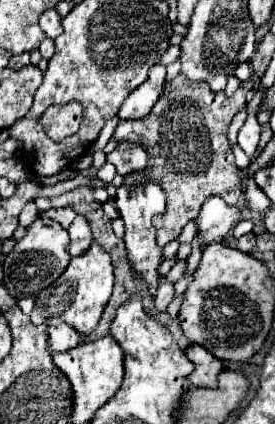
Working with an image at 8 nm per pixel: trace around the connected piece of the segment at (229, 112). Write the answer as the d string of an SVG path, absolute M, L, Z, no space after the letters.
M176 77L162 91L150 115L140 121L118 123L114 135L120 141L134 141L148 147L150 161L144 173L164 185L166 211L162 217L156 217L156 239L160 247L180 235L182 227L200 213L208 197L220 195L228 203L240 199L242 183L226 133L232 117L246 107L246 93L250 89L254 89L254 79L242 83L234 97L226 97L224 93L212 93L208 85L190 85L182 77Z

